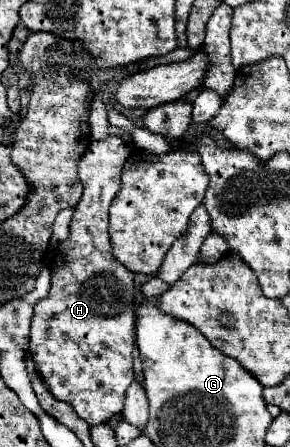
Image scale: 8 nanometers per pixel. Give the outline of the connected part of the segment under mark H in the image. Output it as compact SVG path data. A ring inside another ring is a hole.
M108 135L102 141L90 141L82 161L78 163L78 175L84 185L84 193L74 209L70 237L52 253L52 287L48 297L36 303L32 317L30 349L34 353L38 373L46 381L50 393L60 401L68 401L88 425L100 425L114 413L120 413L124 407L126 389L134 379L134 273L116 261L108 239L108 207L114 195L120 191L120 173L130 153L132 145L118 135Z

